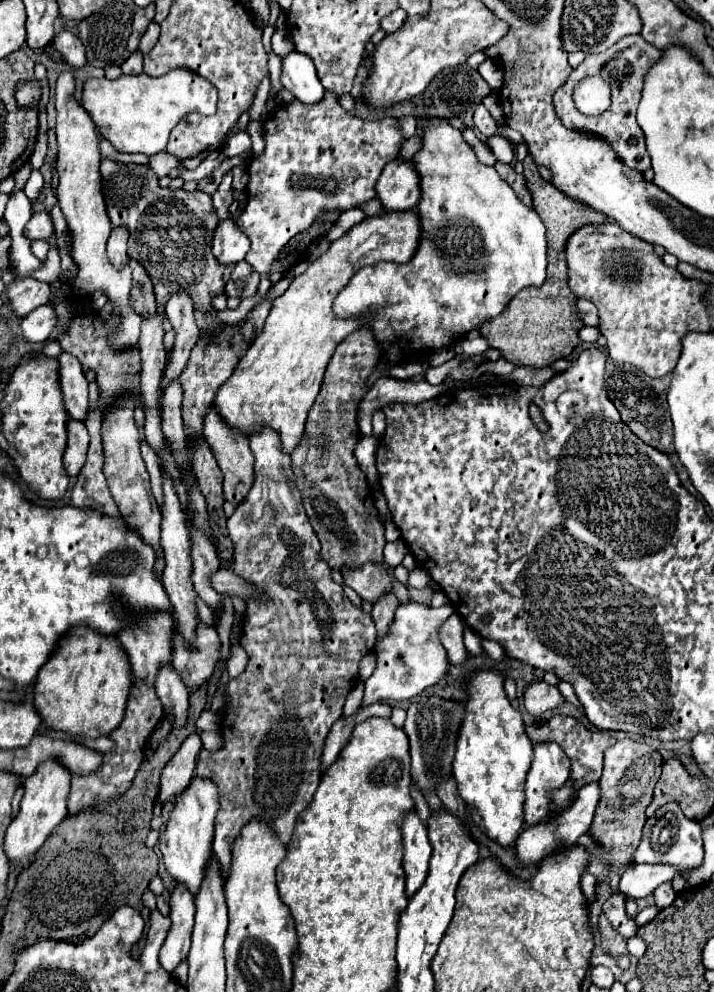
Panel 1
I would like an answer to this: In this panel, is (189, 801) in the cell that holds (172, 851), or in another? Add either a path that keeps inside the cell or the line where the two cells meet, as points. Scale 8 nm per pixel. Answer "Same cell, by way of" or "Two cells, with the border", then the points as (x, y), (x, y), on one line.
Same cell, by way of (172, 848)

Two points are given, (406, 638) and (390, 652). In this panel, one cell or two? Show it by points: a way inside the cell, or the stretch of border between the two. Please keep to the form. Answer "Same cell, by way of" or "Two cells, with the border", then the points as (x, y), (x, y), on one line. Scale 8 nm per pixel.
Same cell, by way of (396, 644)

